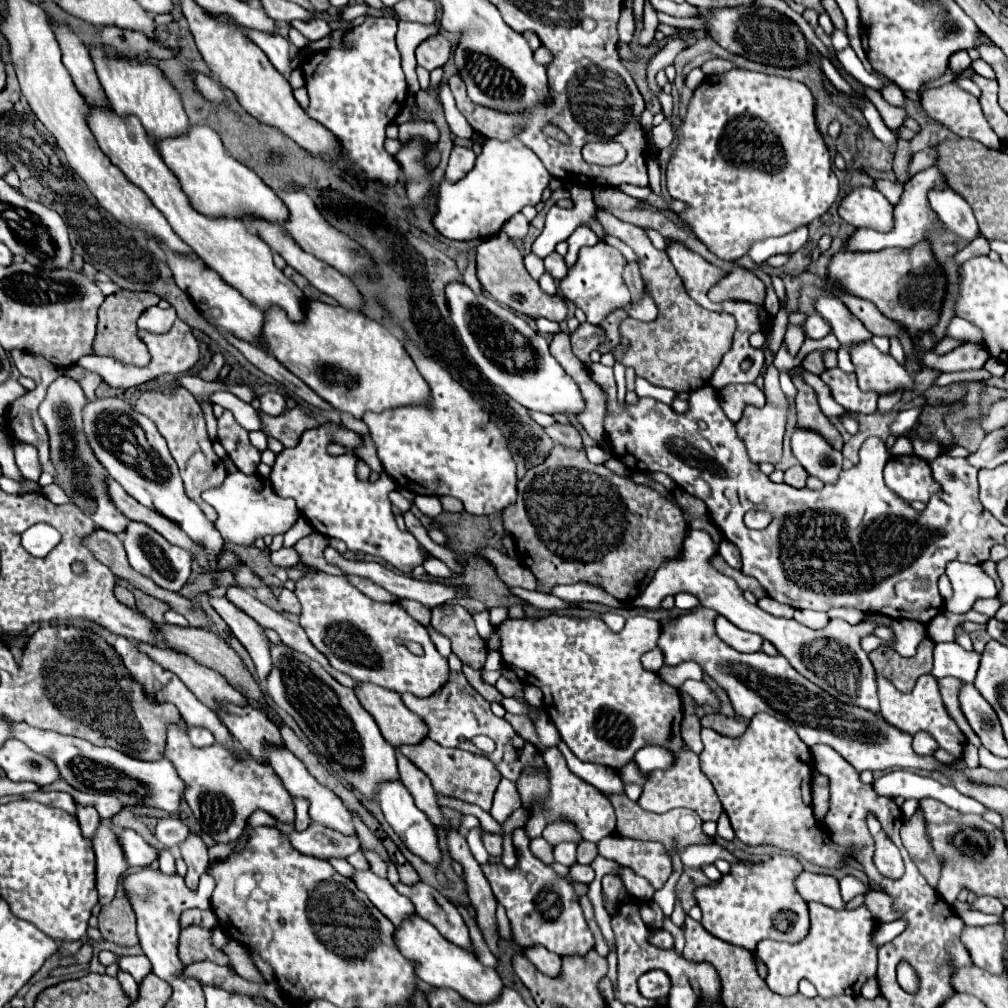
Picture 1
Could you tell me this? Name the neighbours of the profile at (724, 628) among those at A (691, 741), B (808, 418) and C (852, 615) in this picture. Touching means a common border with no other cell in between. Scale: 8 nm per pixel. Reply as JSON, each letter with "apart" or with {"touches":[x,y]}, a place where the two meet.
{"A":"apart","B":"apart","C":"apart"}

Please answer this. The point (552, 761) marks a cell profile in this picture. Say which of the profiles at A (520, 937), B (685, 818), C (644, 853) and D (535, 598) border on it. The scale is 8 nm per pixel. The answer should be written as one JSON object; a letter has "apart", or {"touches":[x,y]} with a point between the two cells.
{"A":{"touches":[526,833]},"B":{"touches":[614,812]},"C":{"touches":[606,837]},"D":"apart"}

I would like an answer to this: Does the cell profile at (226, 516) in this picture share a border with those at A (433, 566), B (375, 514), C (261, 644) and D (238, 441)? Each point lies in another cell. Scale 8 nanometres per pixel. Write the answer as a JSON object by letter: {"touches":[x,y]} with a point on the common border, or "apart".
{"A":"apart","B":{"touches":[283,498]},"C":"apart","D":{"touches":[246,473]}}

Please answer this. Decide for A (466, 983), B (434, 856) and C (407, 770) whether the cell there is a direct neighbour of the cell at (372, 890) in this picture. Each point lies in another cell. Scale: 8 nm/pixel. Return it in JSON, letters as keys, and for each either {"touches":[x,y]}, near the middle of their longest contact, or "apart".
{"A":{"touches":[405,919]},"B":"apart","C":"apart"}

